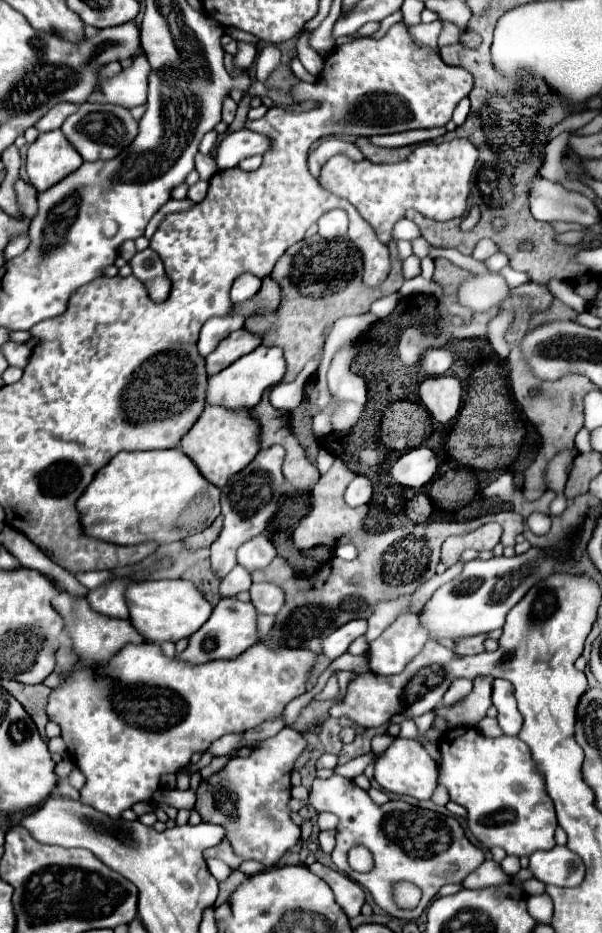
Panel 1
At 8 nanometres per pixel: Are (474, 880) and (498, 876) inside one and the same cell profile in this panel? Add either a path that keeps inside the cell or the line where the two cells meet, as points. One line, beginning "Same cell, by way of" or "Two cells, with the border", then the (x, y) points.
Same cell, by way of (475, 882)

